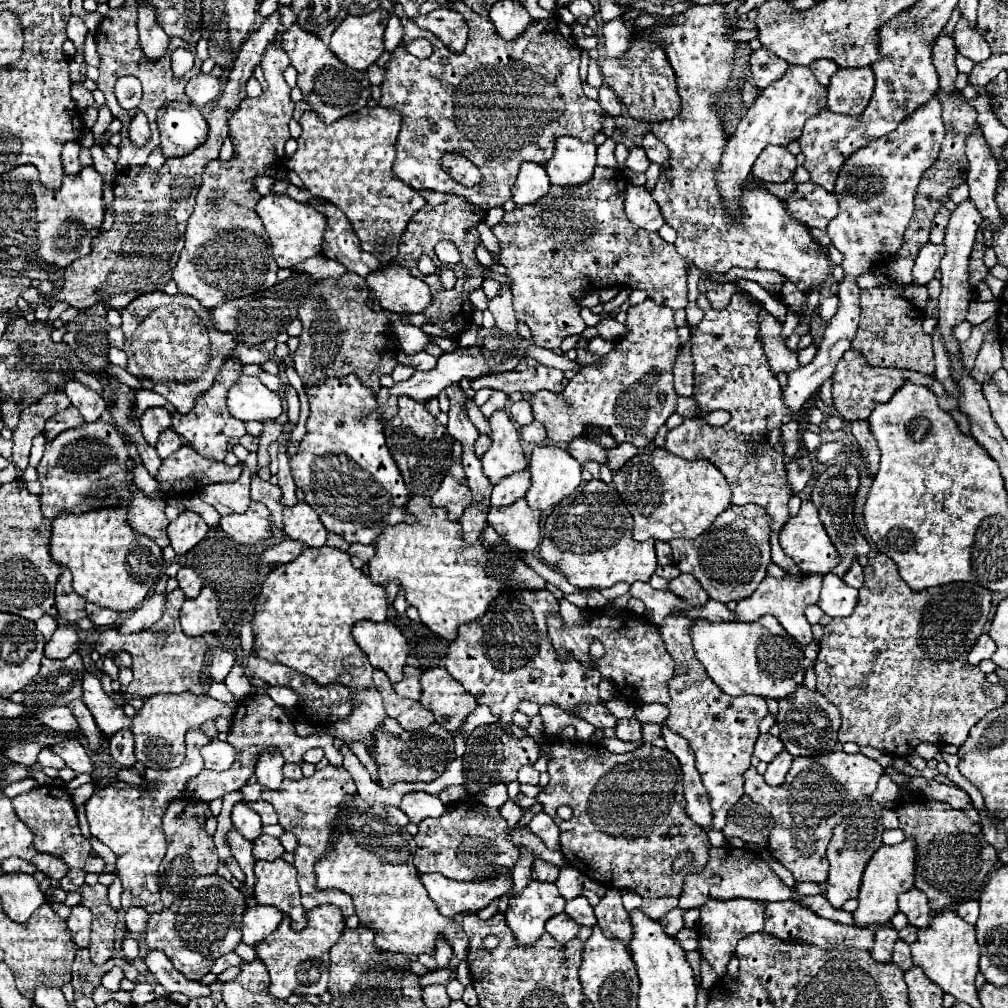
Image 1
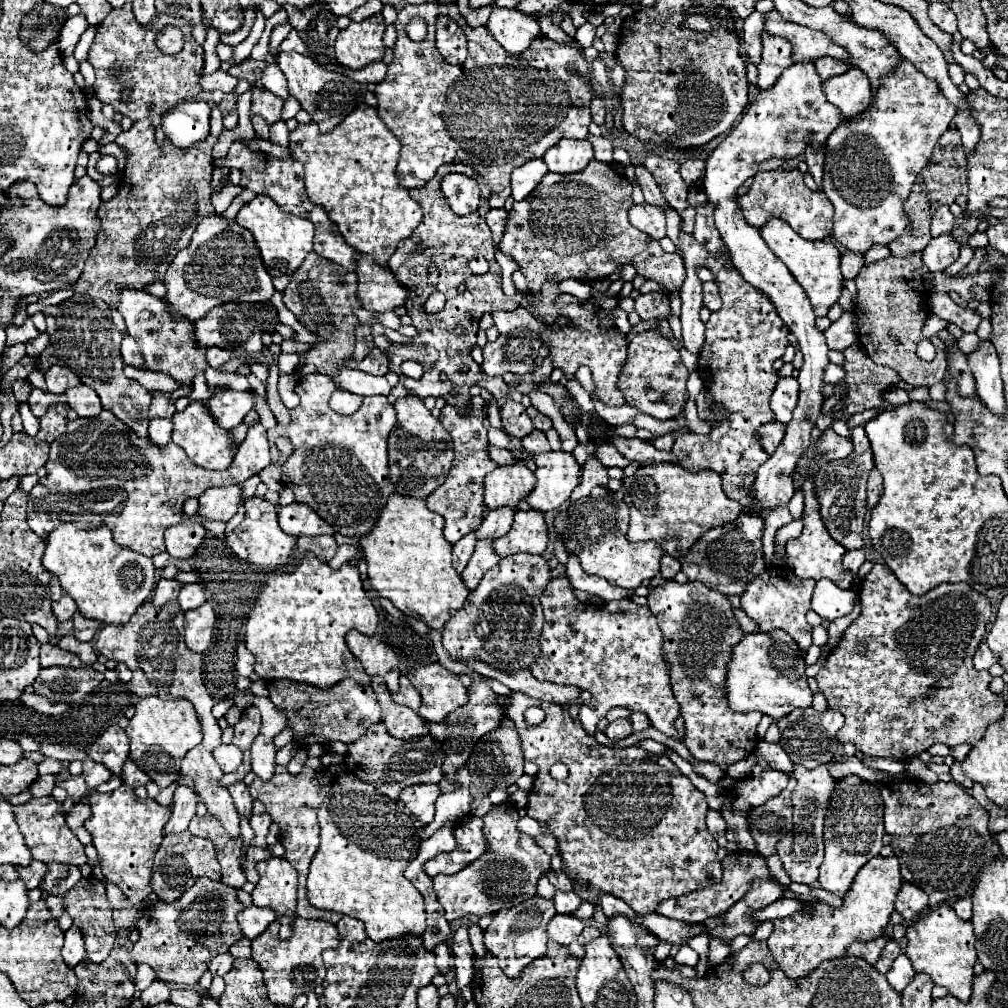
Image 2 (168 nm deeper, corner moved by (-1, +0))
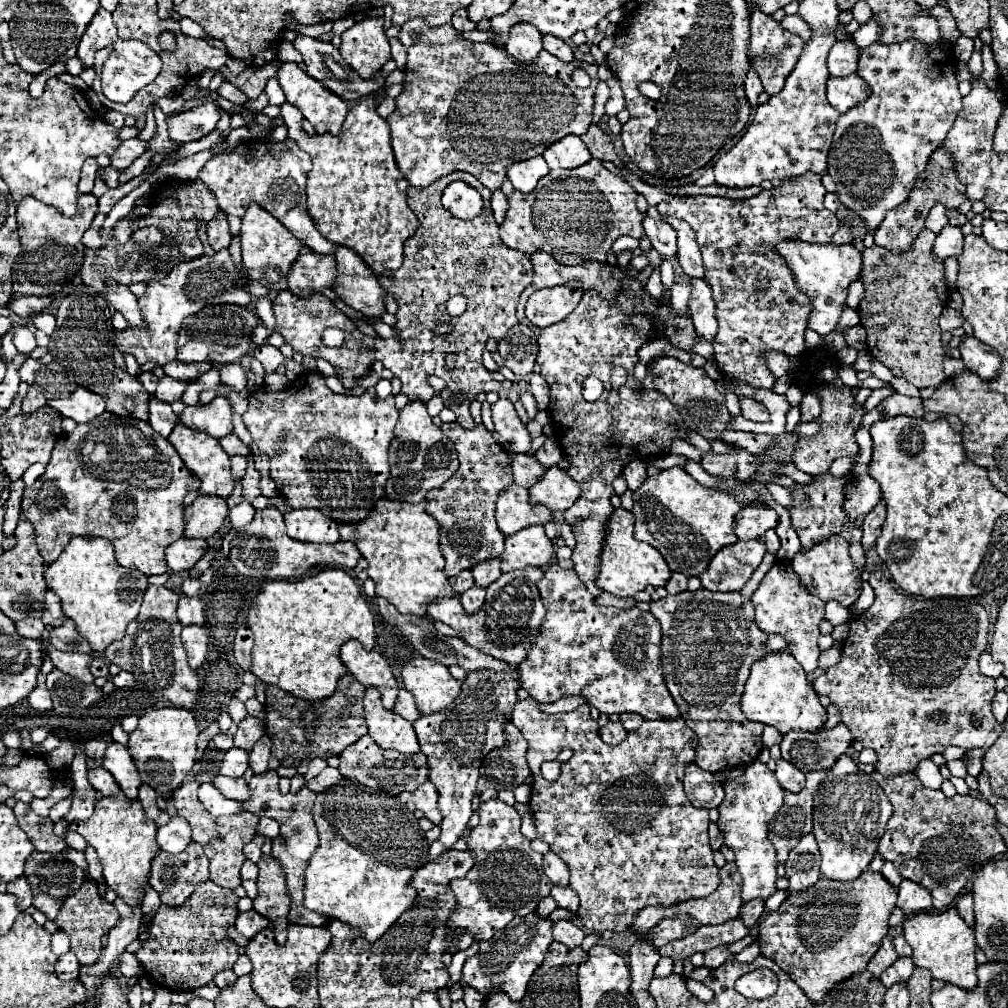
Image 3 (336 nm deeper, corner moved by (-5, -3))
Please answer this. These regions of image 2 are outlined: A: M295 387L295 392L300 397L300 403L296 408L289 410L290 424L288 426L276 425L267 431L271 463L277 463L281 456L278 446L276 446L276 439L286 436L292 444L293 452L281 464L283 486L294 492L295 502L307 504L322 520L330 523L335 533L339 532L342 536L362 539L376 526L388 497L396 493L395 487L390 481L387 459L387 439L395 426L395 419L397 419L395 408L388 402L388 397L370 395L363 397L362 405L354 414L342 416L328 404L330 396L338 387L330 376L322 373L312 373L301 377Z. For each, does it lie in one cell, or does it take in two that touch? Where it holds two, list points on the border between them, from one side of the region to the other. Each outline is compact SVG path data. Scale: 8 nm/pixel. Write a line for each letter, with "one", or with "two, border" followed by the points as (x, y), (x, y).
A: one

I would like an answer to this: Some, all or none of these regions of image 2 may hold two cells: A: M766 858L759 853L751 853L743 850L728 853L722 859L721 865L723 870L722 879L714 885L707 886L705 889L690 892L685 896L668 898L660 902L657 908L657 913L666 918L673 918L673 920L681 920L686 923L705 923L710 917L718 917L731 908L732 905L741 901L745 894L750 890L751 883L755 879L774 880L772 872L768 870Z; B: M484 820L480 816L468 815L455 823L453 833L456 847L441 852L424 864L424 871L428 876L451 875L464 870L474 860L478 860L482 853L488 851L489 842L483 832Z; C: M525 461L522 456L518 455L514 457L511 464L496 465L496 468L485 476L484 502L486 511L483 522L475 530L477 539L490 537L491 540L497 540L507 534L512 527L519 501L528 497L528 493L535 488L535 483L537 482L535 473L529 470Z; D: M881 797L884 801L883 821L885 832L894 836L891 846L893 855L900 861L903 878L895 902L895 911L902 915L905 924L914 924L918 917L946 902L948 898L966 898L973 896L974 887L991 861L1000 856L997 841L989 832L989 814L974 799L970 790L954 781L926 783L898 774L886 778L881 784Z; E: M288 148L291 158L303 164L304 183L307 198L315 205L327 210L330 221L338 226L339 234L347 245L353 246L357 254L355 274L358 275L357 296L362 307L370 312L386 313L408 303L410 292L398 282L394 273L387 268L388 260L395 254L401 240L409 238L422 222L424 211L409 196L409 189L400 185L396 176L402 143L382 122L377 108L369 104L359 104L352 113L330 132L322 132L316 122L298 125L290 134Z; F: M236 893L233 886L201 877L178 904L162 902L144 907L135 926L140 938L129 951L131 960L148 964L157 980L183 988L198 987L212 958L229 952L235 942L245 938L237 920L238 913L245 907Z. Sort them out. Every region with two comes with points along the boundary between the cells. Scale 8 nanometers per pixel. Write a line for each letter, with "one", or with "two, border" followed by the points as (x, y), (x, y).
A: one
B: one
C: two, border (486, 509), (496, 508), (499, 505), (510, 506), (516, 509)
D: two, border (903, 881), (916, 885), (927, 895), (928, 909)
E: two, border (359, 253), (367, 253), (378, 264), (386, 267)
F: one

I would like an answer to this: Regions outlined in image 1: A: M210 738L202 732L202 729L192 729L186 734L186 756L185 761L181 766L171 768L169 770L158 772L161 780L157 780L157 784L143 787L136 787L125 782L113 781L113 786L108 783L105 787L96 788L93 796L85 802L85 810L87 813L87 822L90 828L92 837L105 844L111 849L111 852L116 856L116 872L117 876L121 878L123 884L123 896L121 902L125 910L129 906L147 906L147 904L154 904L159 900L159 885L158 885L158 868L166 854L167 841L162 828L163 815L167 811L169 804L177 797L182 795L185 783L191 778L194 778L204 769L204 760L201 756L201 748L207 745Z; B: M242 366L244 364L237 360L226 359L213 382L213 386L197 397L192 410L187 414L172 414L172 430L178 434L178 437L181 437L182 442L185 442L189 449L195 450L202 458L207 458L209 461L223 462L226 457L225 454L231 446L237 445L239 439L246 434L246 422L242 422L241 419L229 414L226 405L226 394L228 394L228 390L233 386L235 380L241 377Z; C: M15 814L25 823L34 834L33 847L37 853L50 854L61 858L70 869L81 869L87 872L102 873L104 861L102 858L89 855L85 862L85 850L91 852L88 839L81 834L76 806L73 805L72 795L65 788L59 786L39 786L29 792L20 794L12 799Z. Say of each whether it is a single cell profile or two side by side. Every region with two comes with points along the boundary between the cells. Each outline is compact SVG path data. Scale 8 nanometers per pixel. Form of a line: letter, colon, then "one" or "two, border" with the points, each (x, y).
A: one
B: one
C: one

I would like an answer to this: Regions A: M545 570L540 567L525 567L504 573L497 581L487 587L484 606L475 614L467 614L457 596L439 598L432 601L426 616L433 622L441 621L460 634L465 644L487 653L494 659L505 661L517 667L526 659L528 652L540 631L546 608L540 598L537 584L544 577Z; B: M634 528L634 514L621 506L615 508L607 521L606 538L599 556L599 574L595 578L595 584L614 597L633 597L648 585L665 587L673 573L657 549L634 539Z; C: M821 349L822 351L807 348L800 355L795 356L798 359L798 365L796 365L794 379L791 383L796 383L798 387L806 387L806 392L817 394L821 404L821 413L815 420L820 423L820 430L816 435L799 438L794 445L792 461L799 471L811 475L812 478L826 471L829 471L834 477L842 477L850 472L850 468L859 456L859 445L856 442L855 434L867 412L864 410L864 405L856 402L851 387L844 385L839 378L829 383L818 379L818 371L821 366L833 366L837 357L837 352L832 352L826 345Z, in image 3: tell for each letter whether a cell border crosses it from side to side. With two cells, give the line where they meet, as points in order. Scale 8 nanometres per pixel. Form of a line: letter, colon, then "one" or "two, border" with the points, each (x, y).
A: one
B: one
C: two, border (858, 454), (838, 458), (829, 467), (829, 470)

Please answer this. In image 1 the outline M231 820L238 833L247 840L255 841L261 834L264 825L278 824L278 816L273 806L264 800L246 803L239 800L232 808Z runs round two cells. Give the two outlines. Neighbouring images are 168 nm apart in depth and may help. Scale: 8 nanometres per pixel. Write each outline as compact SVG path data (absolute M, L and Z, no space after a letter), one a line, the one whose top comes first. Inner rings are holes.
M245 799L239 800L233 806L230 817L238 833L252 843L258 836L262 835L261 828L264 826L262 820L259 814L246 803Z
M258 800L253 803L248 803L251 809L255 810L259 814L263 825L278 824L278 816L273 806L269 805L264 800Z

